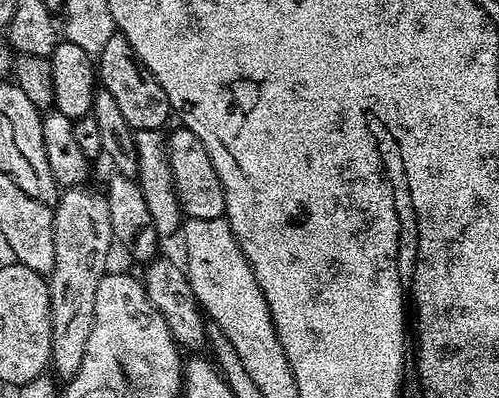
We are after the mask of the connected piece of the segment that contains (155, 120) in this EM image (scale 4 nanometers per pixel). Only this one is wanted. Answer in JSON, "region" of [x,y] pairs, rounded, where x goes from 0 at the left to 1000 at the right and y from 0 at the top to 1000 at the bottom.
{"region":[[[230,80],[222,98],[208,111],[202,133],[190,143],[190,171],[198,196],[200,221],[222,229],[222,241],[238,266],[246,299],[267,324],[321,324],[333,322],[343,276],[335,229],[319,219],[319,209],[303,188],[303,178],[283,158],[246,85]]]}

